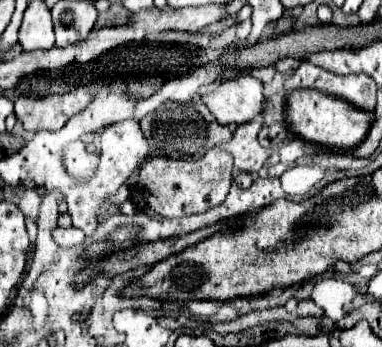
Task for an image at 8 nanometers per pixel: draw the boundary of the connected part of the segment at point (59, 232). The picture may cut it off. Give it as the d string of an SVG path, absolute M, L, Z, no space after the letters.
M57 228L55 234L53 234L53 238L55 238L55 242L57 242L59 246L63 246L63 248L73 248L73 246L83 244L87 236L85 236L81 230L77 230L77 228Z

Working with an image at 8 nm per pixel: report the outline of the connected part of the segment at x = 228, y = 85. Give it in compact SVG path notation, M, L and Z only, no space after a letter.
M247 72L223 82L217 90L205 94L201 100L213 112L217 122L227 126L249 122L265 110L263 82Z

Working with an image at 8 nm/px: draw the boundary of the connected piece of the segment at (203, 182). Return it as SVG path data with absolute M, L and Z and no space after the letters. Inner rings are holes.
M219 146L209 148L199 160L173 160L167 156L153 156L141 168L137 188L143 194L147 206L159 216L183 218L219 206L229 194L229 186L233 182L231 170L233 170L231 154L227 154ZM181 164L185 164L183 170Z

